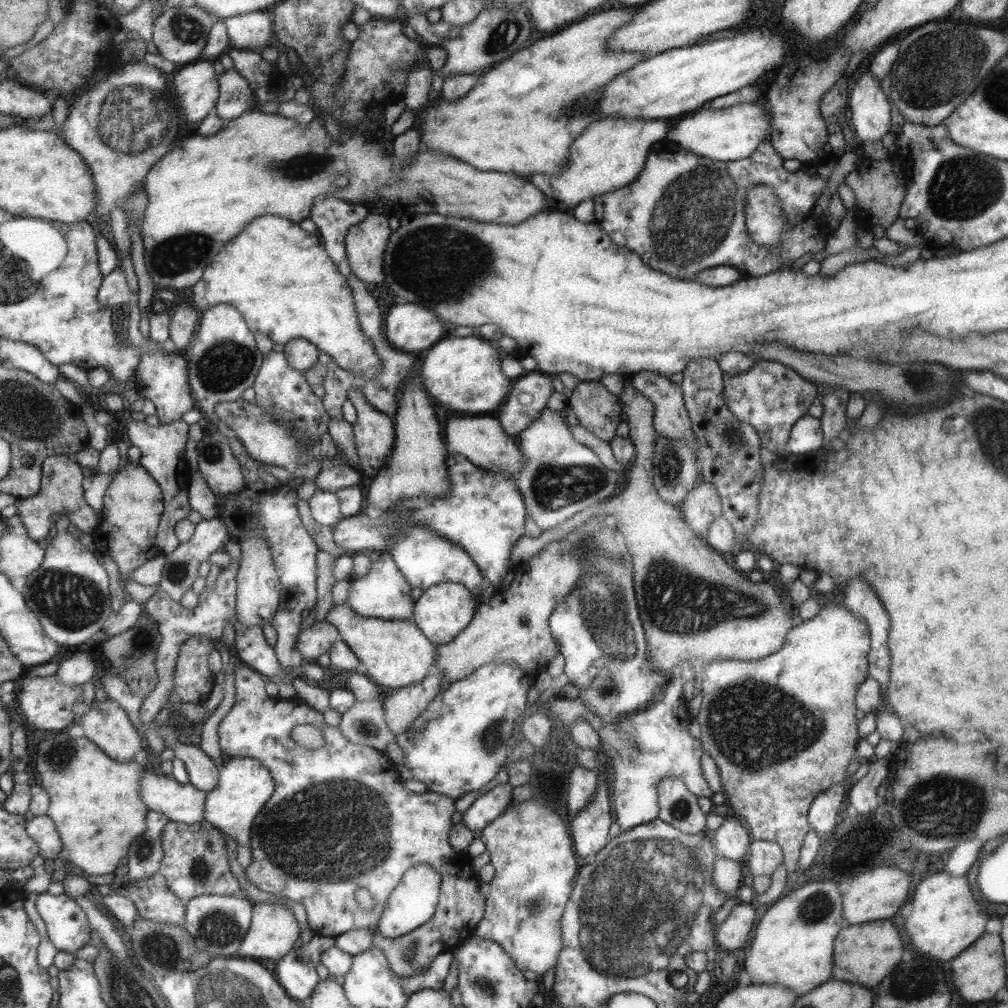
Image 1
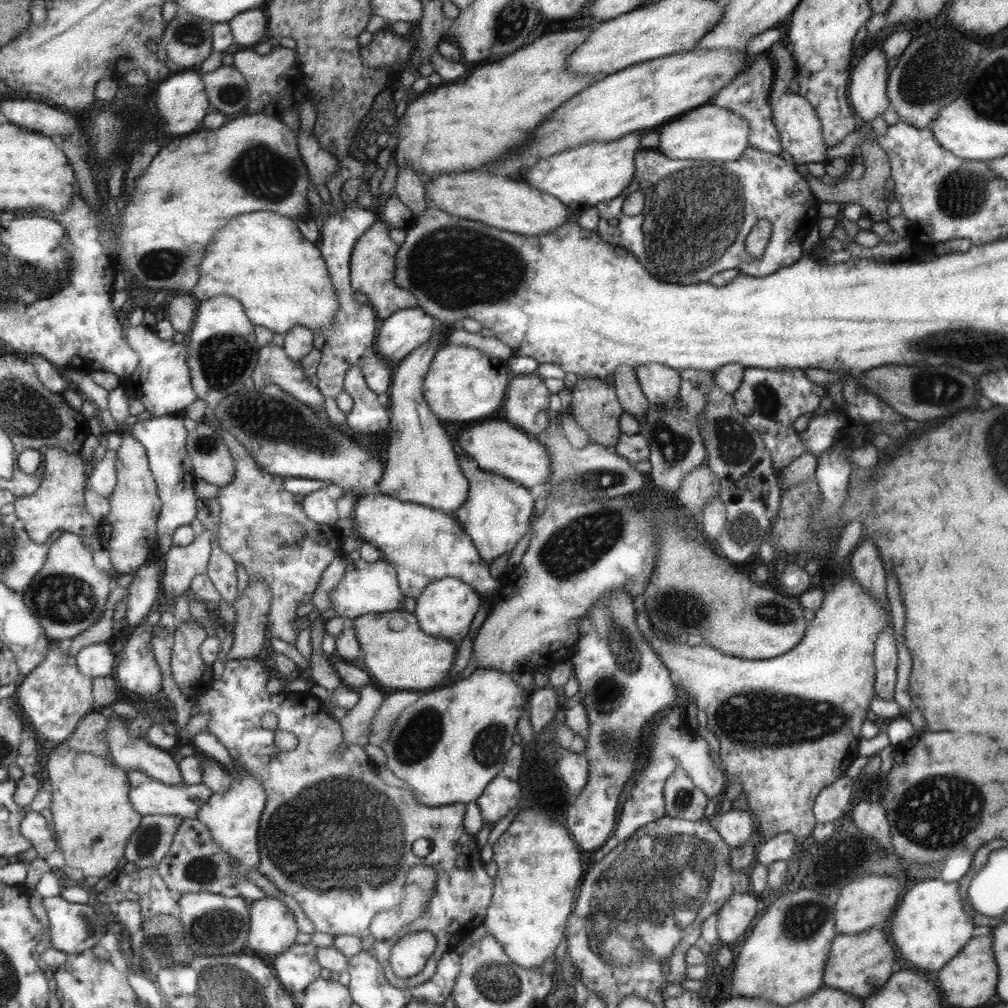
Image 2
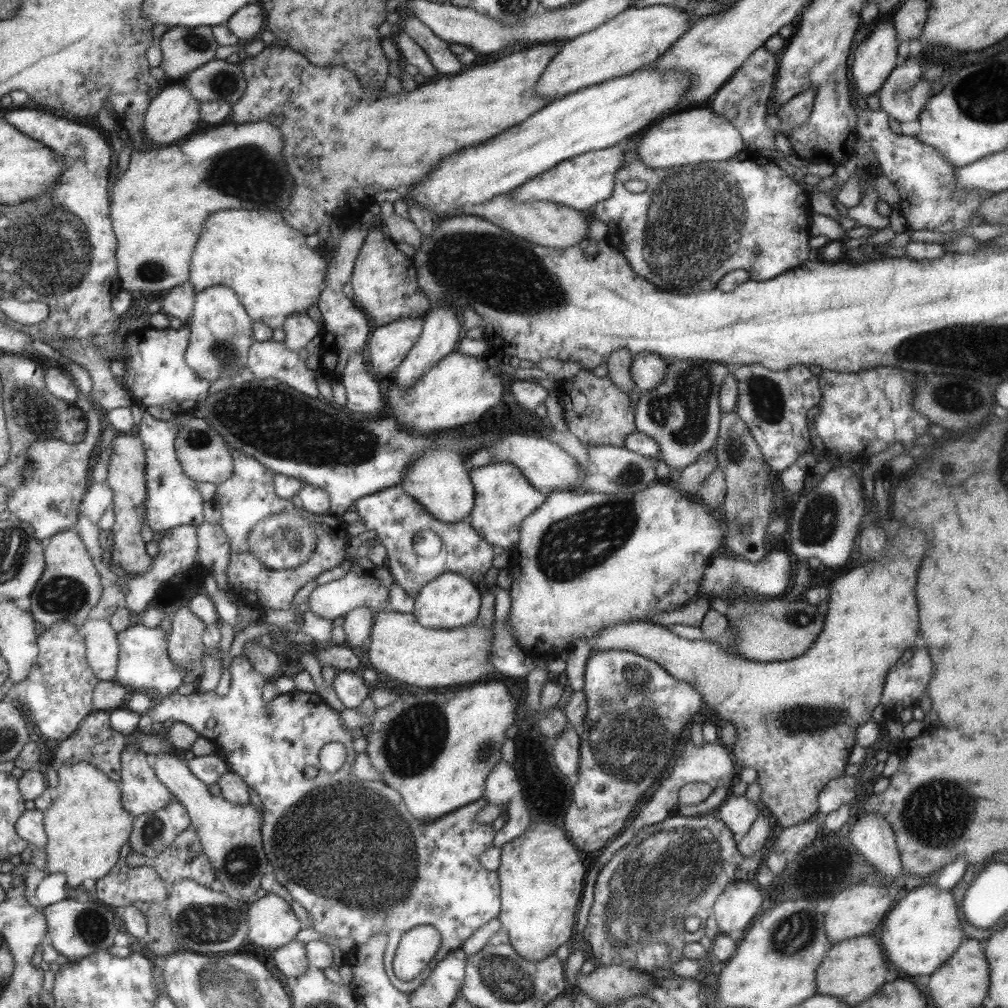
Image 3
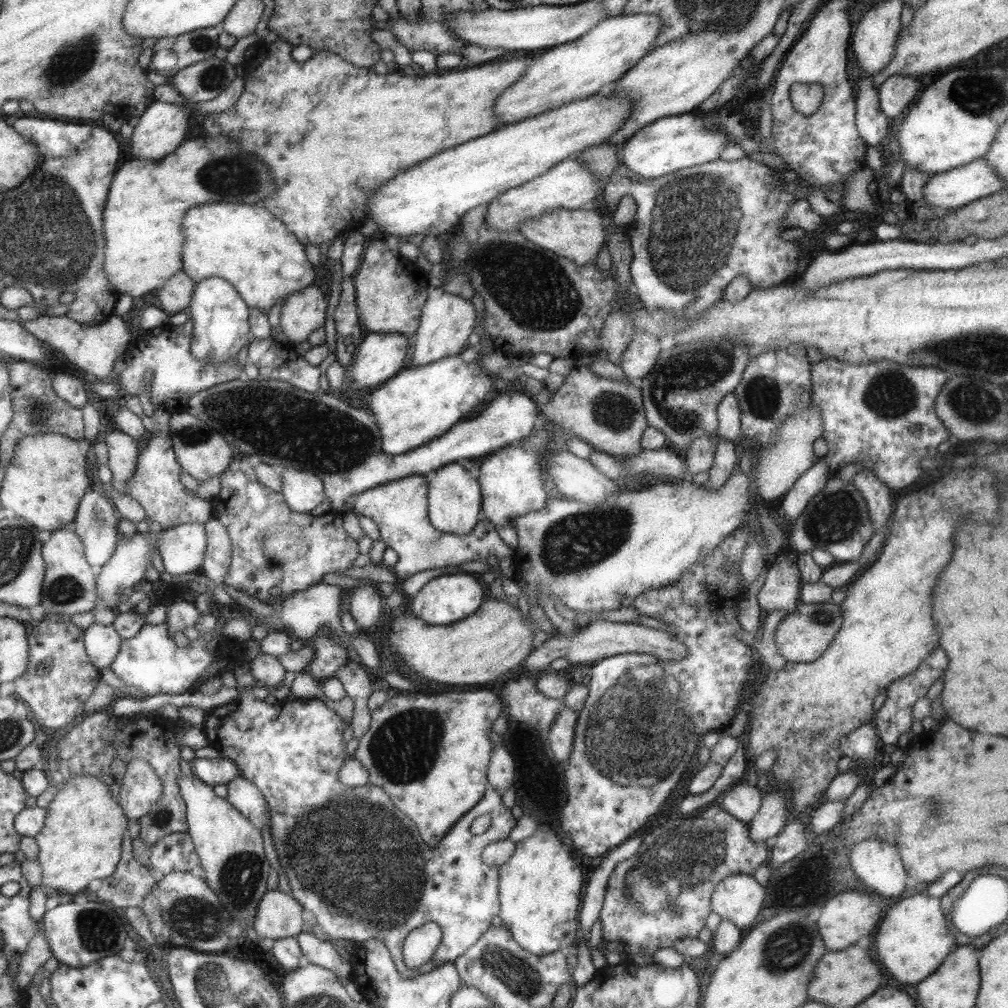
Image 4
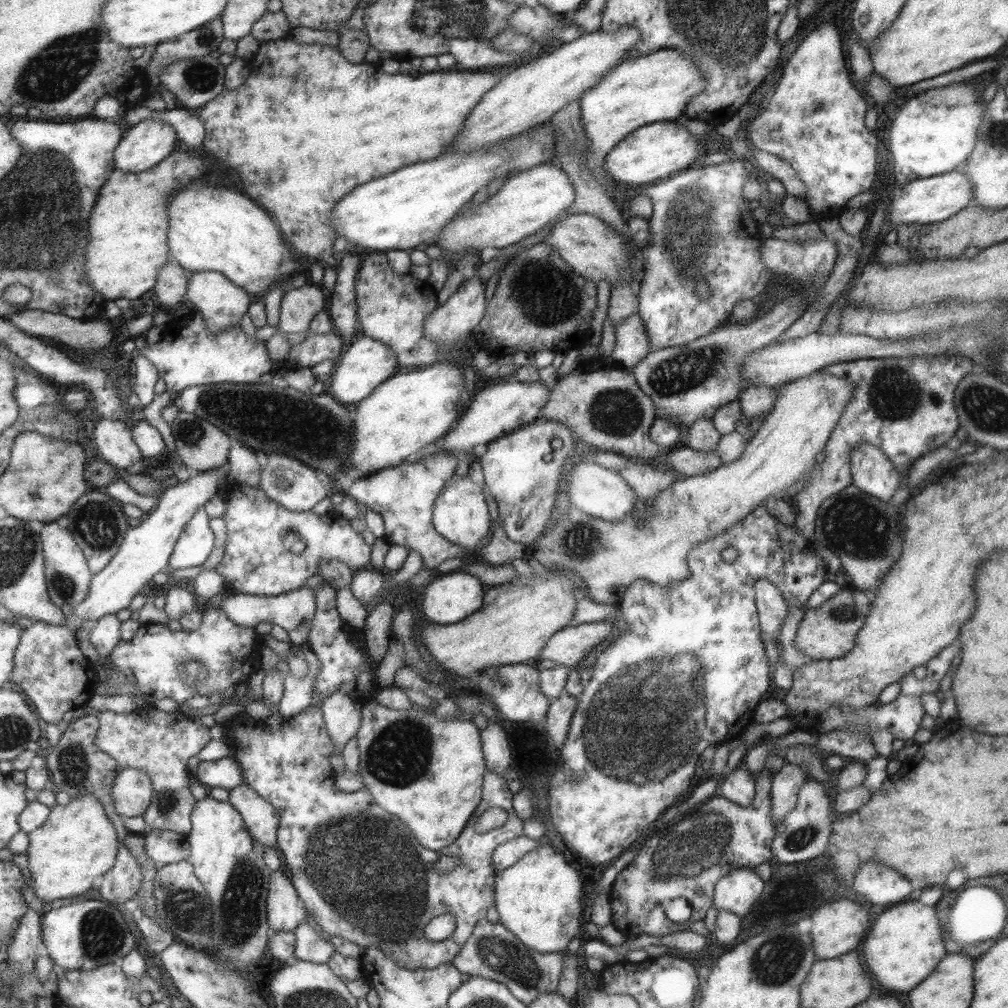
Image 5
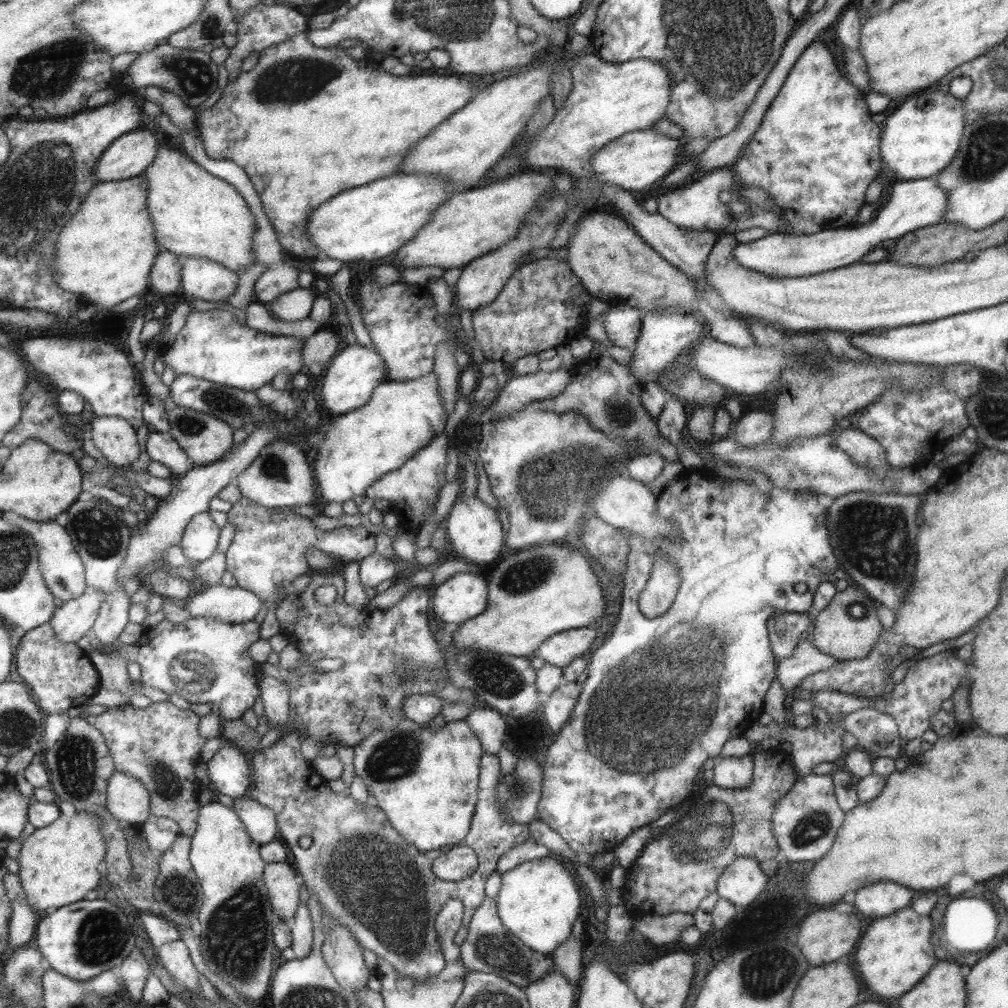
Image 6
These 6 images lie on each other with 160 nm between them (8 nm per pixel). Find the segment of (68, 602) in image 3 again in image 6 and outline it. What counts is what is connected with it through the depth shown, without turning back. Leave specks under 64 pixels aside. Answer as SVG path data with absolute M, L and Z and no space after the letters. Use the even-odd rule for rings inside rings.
M18 516L12 525L17 524L20 529L25 531L34 540L35 547L38 548L38 569L42 573L49 591L55 598L62 602L73 600L82 594L86 587L84 581L84 564L81 563L77 552L75 552L70 537L64 527L56 524L55 521L37 522Z

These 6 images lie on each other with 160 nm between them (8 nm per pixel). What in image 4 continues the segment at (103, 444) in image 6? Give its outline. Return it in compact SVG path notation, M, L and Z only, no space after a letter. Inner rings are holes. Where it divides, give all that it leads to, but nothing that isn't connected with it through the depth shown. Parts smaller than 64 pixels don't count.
M111 429L104 438L108 449L108 467L111 471L111 485L114 490L125 494L125 484L135 473L138 457L134 438L117 429Z

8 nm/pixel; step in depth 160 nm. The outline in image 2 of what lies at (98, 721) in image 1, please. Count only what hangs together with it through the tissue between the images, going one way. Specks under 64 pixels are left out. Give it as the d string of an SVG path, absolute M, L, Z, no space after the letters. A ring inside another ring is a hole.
M108 717L108 723L104 726L104 739L111 753L111 761L115 767L123 768L123 770L140 770L155 778L155 780L170 785L187 785L180 780L179 771L177 769L177 757L172 751L163 750L156 746L150 745L145 738L131 738L126 727L126 719Z

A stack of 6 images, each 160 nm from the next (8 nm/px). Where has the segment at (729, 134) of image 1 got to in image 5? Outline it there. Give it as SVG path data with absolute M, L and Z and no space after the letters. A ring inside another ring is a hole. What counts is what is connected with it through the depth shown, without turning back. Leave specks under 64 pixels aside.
M659 121L641 126L620 140L603 159L605 170L624 185L653 184L679 170L696 165L703 152L698 136L683 130L675 121Z

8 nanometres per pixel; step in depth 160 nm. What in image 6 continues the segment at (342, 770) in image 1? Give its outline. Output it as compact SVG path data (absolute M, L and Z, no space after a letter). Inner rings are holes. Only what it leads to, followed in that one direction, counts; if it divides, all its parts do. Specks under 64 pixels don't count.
M299 729L283 734L271 746L258 748L249 755L251 784L246 795L259 804L271 809L276 816L278 838L288 847L289 860L301 874L303 884L309 894L312 894L321 907L324 916L340 922L362 948L374 953L391 964L395 974L403 978L425 982L435 978L443 970L444 957L436 942L433 929L434 918L441 906L449 898L457 898L462 902L464 911L462 923L454 936L454 943L460 945L466 937L468 924L474 910L486 897L483 887L487 877L496 870L495 863L503 852L511 846L529 838L528 825L519 824L507 815L502 816L498 805L496 786L502 775L499 771L499 761L496 755L482 753L479 763L477 800L474 806L468 833L461 844L473 849L478 865L472 875L457 882L439 880L430 869L432 860L441 853L440 849L422 851L399 838L400 834L391 826L386 814L377 805L362 805L356 803L349 794L336 793L331 790L325 778L322 778L299 752L302 734ZM300 836L310 836L311 845L307 849L297 845ZM417 878L425 884L417 886ZM391 892L391 894L389 894ZM391 896L391 898L389 898Z

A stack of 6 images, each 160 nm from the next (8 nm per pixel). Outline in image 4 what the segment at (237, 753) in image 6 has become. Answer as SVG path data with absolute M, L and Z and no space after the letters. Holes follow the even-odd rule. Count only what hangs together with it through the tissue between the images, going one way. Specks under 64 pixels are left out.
M195 758L191 763L192 774L209 786L216 784L227 784L239 776L235 764L228 759L219 758Z

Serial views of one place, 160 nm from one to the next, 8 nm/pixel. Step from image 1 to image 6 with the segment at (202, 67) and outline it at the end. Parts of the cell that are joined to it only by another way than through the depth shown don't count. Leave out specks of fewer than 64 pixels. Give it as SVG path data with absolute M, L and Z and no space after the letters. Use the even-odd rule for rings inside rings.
M143 125L119 139L115 138L102 151L96 162L96 182L118 181L141 175L154 161L158 141L154 129L143 130Z

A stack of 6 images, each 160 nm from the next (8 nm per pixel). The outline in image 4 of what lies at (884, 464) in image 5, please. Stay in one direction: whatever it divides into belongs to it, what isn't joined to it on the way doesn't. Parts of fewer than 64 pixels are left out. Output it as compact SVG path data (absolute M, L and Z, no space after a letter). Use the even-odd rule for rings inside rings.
M872 471L853 475L853 485L859 490L861 497L865 500L868 518L876 533L884 524L889 523L891 512L891 502L889 502L889 487L883 485Z

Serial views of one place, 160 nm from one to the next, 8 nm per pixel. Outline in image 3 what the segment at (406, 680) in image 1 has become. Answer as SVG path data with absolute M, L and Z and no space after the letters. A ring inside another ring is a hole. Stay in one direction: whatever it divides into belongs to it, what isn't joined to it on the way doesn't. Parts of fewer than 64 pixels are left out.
M380 611L373 616L364 664L397 682L421 688L475 683L488 674L483 666L488 662L491 628L481 625L479 620L454 629L423 628L411 613Z

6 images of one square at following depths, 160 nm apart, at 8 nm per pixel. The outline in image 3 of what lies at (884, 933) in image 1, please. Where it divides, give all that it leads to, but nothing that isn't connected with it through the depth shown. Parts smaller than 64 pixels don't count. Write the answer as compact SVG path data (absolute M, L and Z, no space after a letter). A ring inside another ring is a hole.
M871 936L847 938L843 942L833 944L816 969L815 994L828 994L847 1002L849 1006L851 1004L857 1006L857 1002L867 1000L871 994L879 990L879 986L885 984L885 974L887 974L887 962L875 938Z

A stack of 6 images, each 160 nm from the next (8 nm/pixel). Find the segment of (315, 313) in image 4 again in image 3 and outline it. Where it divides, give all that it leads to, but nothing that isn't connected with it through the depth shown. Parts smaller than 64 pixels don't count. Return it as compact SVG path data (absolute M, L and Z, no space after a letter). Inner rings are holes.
M298 312L297 314L289 314L287 318L284 318L282 330L287 350L298 352L321 332L321 327L319 328L317 323L307 316L306 312Z

